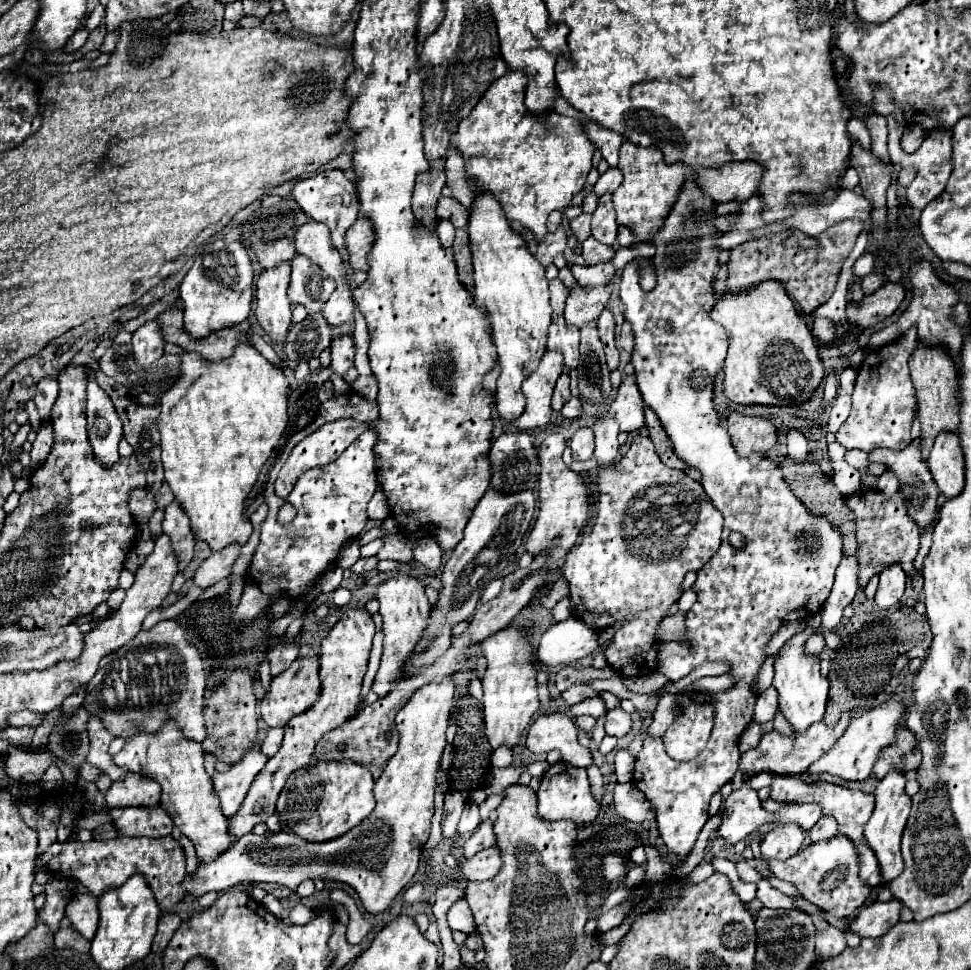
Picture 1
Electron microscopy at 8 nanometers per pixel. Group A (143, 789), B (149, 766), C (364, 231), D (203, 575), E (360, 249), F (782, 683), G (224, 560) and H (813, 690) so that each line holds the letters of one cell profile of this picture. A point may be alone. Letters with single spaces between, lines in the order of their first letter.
A
B
C E
D G
F H

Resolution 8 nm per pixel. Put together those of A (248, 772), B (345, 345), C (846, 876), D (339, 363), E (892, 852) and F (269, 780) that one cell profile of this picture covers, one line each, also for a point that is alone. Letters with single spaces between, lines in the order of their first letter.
A
B D
C
E
F

